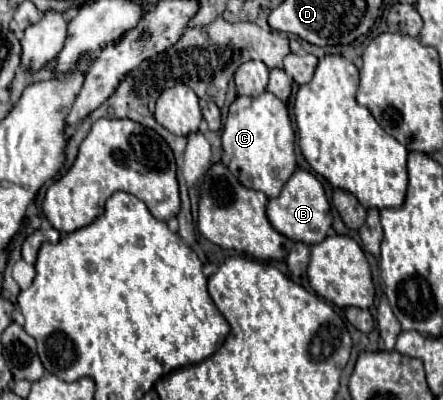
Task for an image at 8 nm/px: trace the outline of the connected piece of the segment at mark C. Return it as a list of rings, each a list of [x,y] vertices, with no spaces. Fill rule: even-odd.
[[[264,92],[258,98],[238,96],[230,104],[230,112],[222,130],[222,148],[228,170],[236,174],[242,186],[258,190],[268,198],[276,198],[296,170],[294,130],[286,104],[270,92]]]

